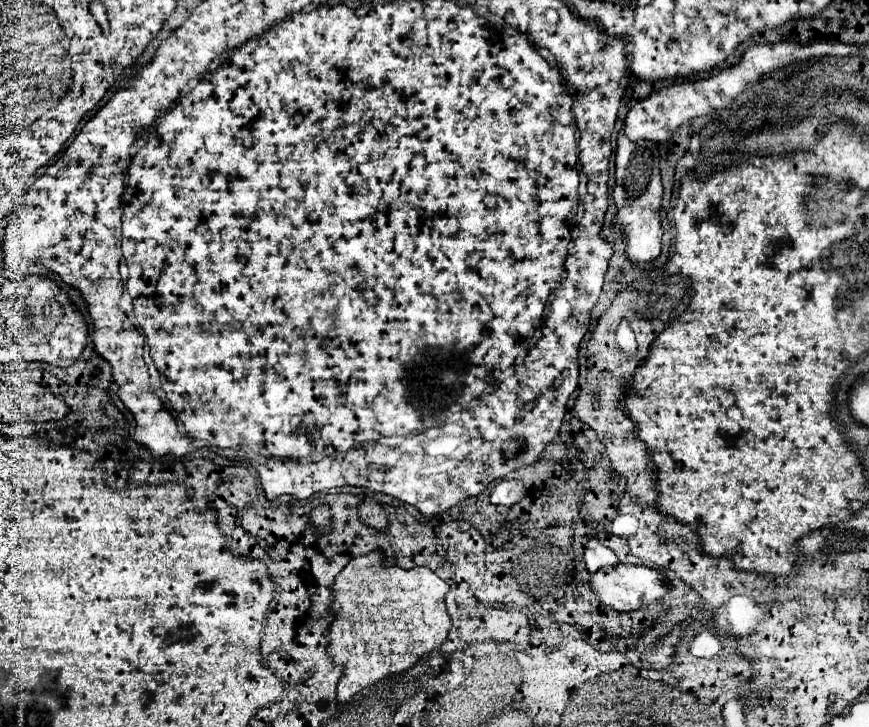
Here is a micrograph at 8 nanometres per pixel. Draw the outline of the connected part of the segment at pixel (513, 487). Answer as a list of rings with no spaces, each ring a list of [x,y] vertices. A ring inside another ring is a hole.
[[[500,480],[490,492],[490,502],[500,506],[512,506],[522,496],[524,496],[524,486],[520,480]]]

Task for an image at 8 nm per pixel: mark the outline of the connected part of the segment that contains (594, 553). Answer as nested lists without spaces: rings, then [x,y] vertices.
[[[592,538],[592,540],[588,542],[586,552],[584,552],[584,560],[586,560],[586,568],[588,568],[590,574],[598,572],[598,570],[604,568],[604,566],[614,566],[614,564],[618,564],[616,554],[614,554],[610,548],[606,548],[604,544],[600,544],[596,538]]]

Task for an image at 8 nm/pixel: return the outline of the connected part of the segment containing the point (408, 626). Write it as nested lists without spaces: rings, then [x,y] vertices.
[[[378,548],[366,556],[352,558],[334,580],[332,606],[334,616],[328,626],[326,654],[344,668],[336,698],[346,704],[362,688],[376,686],[386,678],[410,670],[420,660],[428,660],[448,638],[452,628],[444,598],[450,586],[428,568],[402,570],[384,560]]]

